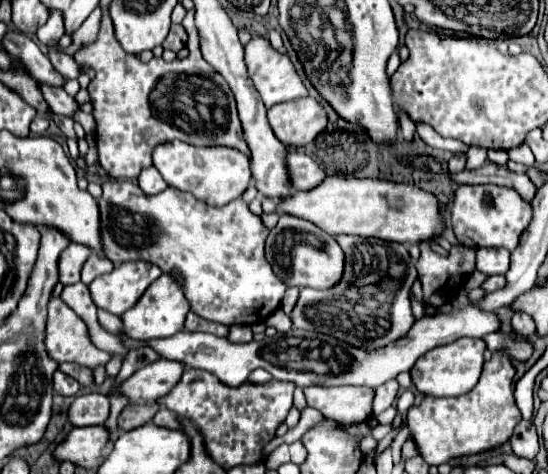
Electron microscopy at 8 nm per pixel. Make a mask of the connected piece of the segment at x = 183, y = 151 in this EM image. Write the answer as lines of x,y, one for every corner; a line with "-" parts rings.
175,139
155,149
153,165
171,187
187,191
197,201
203,201
211,207
223,207
229,201
241,197
251,181
249,157
231,147
197,147

